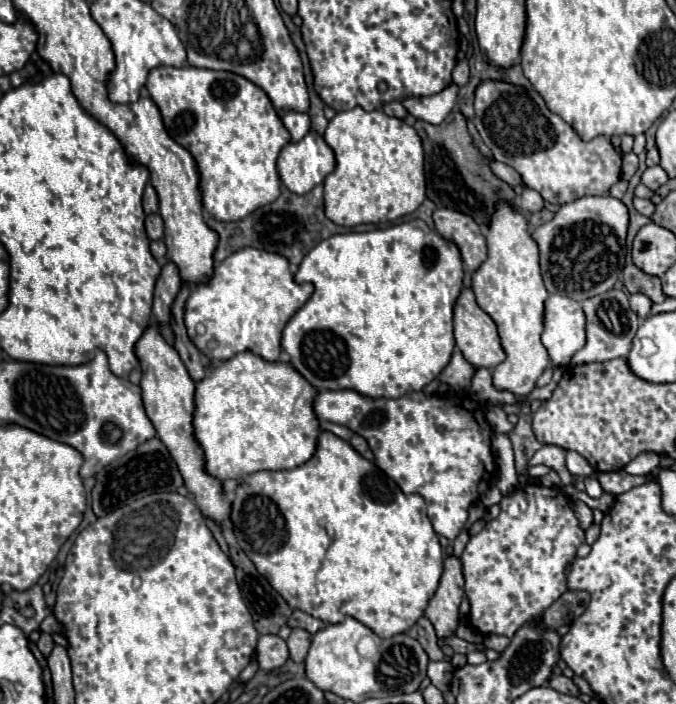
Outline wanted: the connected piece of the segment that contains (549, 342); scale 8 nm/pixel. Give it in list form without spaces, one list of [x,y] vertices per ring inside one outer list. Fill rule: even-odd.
[[[551,294],[545,300],[543,346],[549,350],[553,366],[565,368],[569,358],[585,346],[585,314],[579,302]]]

